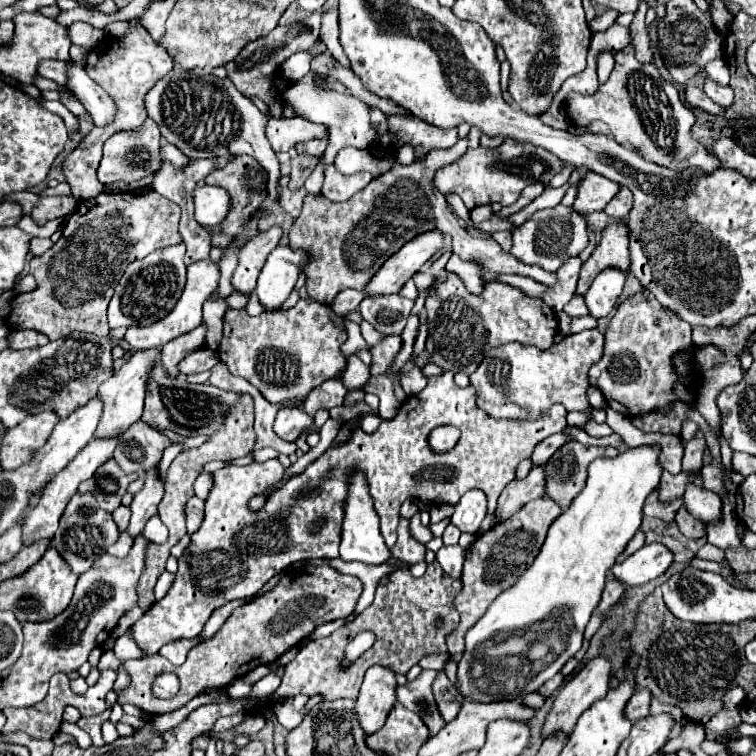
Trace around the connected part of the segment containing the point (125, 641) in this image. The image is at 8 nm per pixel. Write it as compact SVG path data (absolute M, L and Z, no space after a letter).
M128 629L124 635L120 635L120 637L116 639L116 645L114 645L114 653L116 653L116 657L118 657L120 661L138 659L138 657L146 655L146 653L142 653L142 651L138 649L136 641L130 637L130 629Z

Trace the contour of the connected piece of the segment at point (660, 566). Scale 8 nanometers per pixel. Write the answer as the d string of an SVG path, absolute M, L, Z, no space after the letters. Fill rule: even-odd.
M650 543L632 553L624 563L616 563L610 569L610 575L616 581L622 581L624 587L636 587L658 579L670 565L672 553L660 543Z

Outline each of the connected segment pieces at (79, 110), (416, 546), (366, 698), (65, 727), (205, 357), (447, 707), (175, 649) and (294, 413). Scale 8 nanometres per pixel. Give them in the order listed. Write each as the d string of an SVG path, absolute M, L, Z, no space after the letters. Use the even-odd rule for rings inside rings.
M67 92L60 93L61 102L76 116L86 114L84 106L75 98L69 97Z
M400 519L398 523L398 541L392 547L392 557L406 561L406 563L418 563L424 559L426 547L418 541L414 541L410 537L410 529L408 529L408 519Z
M370 667L366 671L364 683L360 687L360 695L356 699L356 715L366 735L376 733L386 717L392 705L396 703L396 677L394 671L386 667Z
M62 723L62 731L64 731L64 733L70 733L70 735L78 741L78 747L82 747L82 749L86 749L86 747L92 745L90 735L88 735L86 731L82 731L76 723Z
M198 349L198 351L186 355L180 361L180 373L182 375L190 375L190 373L210 371L216 363L218 363L218 355L214 351L210 351L210 349Z
M438 701L438 711L440 711L440 715L442 715L442 719L444 719L446 723L448 723L448 721L452 721L452 719L456 717L458 709L460 709L460 703L458 703L458 701L452 701L452 703Z
M196 637L196 639L172 641L172 643L164 645L158 653L160 653L162 657L166 657L168 661L184 661L184 657L188 655L188 651L190 651L194 645L198 645L198 643L200 643L200 639L198 639L198 637Z
M298 407L278 411L276 421L274 421L274 433L278 437L282 437L284 441L296 441L304 431L308 433L316 431L314 419L308 413L304 413Z

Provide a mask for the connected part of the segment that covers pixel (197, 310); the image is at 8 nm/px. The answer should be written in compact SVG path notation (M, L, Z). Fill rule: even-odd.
M210 259L196 261L194 265L188 267L188 279L186 279L186 289L182 291L182 297L178 299L178 305L162 319L156 321L154 325L146 327L130 327L124 335L124 339L134 347L134 349L152 349L152 347L162 347L164 343L172 341L174 337L180 337L182 333L188 333L190 329L196 329L202 323L202 305L210 297L210 293L218 287L218 277L220 269L218 263L212 263Z

